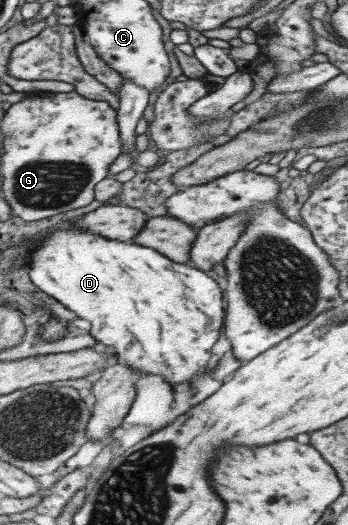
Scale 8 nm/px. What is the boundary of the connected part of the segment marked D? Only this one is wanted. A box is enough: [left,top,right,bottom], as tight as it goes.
[25,220,225,387]

